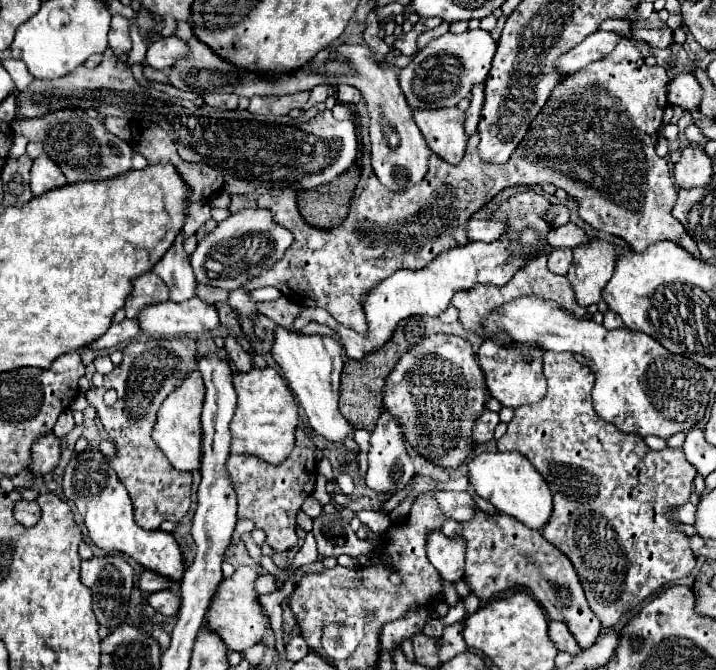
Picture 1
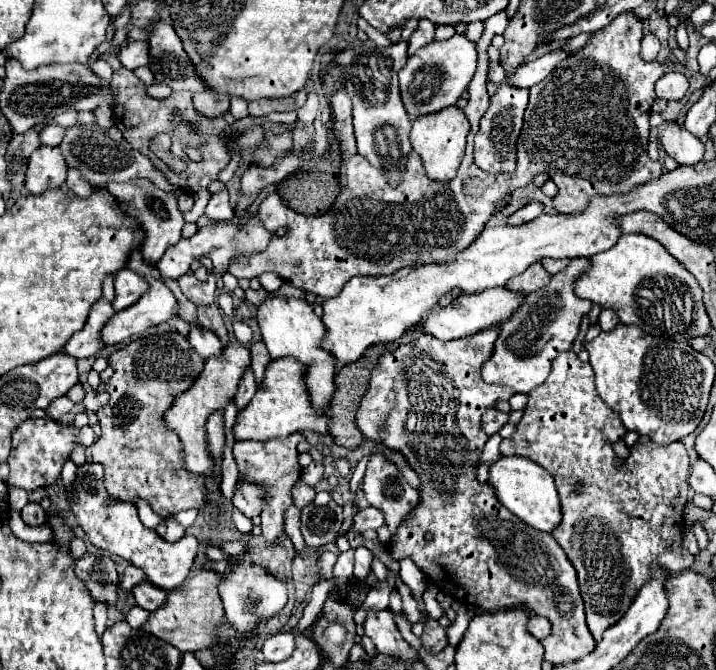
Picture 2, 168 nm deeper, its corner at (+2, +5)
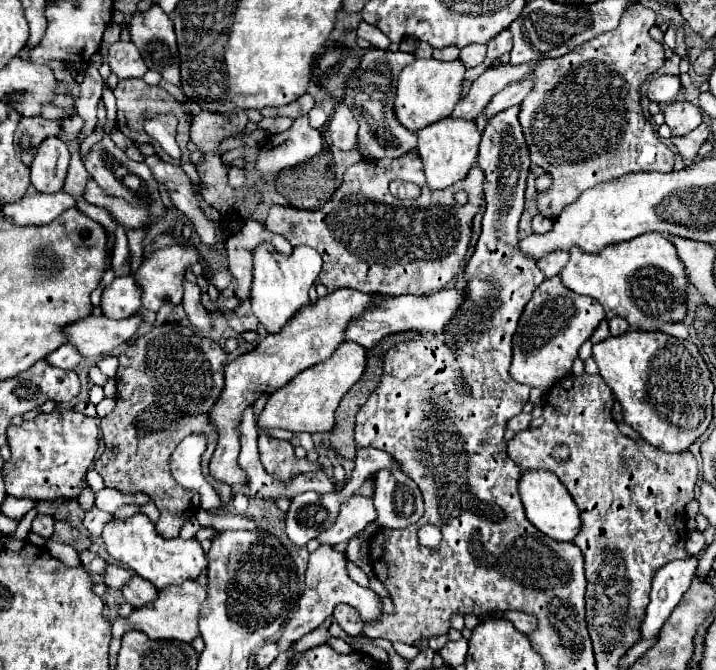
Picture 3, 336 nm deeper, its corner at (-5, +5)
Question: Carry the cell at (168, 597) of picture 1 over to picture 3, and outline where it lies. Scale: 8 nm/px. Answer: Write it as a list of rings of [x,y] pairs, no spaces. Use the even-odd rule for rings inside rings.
[[[132,575],[132,579],[122,587],[122,595],[132,607],[140,607],[152,603],[158,597],[158,591],[150,581],[144,581],[140,575]]]

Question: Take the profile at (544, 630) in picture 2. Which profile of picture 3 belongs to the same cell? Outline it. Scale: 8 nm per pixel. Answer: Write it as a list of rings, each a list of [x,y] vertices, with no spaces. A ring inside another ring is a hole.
[[[506,611],[504,617],[520,631],[520,633],[532,633],[532,629],[536,629],[536,617],[522,613],[522,611]]]

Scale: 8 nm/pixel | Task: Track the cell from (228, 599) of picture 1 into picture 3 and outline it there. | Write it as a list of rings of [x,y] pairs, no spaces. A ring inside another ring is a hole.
[[[186,581],[180,585],[168,585],[162,591],[158,591],[158,599],[134,609],[128,617],[118,617],[112,623],[112,635],[122,637],[128,629],[144,631],[152,639],[178,639],[184,643],[192,643],[194,637],[198,637],[198,611],[200,605],[206,599],[206,587],[202,587],[198,581]]]

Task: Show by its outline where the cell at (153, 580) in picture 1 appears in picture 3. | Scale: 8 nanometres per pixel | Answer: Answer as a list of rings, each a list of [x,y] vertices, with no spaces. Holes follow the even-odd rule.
[[[108,565],[106,571],[102,573],[102,579],[106,583],[106,587],[110,589],[120,589],[122,585],[126,585],[126,581],[132,577],[132,571],[116,567],[116,565]]]

